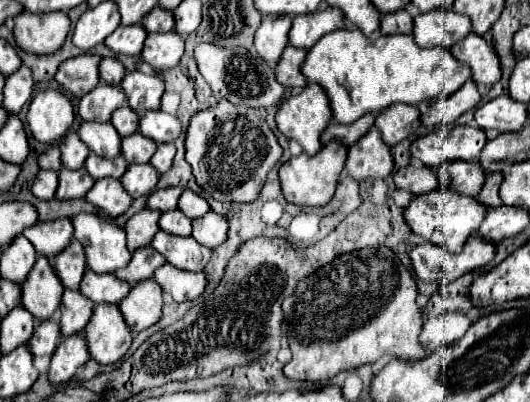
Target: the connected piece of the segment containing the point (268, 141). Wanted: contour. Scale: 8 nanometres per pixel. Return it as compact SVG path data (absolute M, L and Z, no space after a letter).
M221 99L217 107L197 111L187 127L185 161L191 165L197 185L217 201L249 203L259 197L271 167L281 159L277 137L253 107L233 105Z

